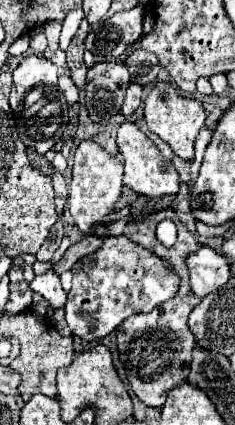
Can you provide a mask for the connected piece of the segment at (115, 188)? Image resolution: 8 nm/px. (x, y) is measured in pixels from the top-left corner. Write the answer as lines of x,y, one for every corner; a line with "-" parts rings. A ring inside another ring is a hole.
80,142
74,152
74,166
72,166
72,182
68,192
68,212
74,218
74,224
86,234
98,224
118,202
122,190
122,174
124,164
116,156
110,156
104,148
96,142

